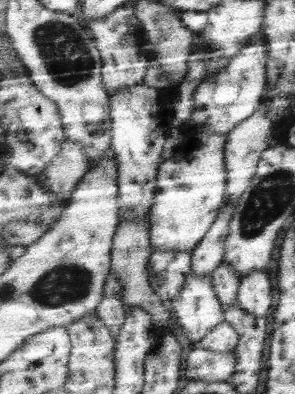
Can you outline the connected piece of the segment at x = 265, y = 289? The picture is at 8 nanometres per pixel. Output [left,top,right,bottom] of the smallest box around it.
[239,269,275,317]

